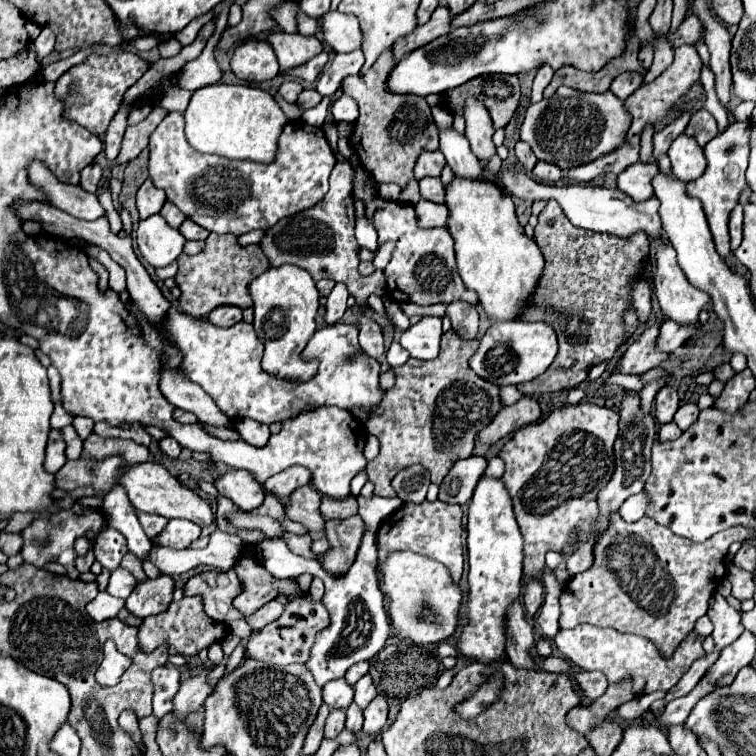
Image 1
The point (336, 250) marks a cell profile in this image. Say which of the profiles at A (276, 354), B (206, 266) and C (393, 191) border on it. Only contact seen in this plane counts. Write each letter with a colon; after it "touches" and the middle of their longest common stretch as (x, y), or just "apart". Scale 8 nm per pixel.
A: touches (298, 267)
B: touches (264, 254)
C: apart

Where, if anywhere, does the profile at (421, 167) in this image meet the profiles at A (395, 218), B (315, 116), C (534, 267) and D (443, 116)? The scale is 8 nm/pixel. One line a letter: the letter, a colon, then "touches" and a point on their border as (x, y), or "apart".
A: apart
B: apart
C: touches (444, 156)
D: apart

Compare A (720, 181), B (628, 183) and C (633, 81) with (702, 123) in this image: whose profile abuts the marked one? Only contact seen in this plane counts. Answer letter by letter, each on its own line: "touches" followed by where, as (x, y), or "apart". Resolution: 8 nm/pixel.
A: touches (709, 139)
B: apart
C: apart

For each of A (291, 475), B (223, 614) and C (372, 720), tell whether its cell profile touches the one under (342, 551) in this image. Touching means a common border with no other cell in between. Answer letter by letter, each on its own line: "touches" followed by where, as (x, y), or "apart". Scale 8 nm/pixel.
A: apart
B: apart
C: apart

